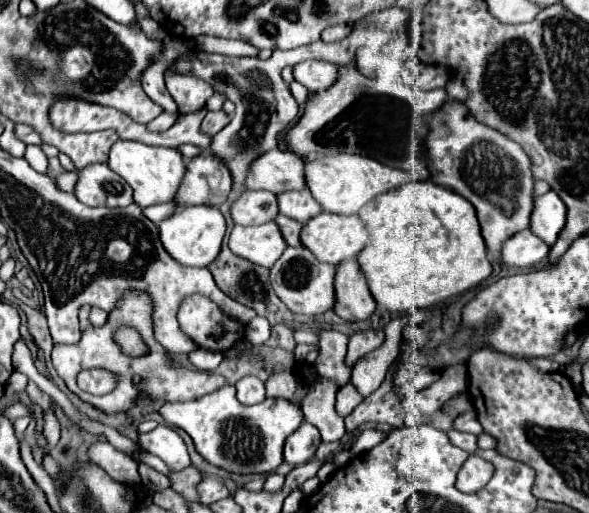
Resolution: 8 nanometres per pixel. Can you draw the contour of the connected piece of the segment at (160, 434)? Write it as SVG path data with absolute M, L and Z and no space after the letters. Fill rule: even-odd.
M157 425L153 431L141 433L139 445L145 451L161 457L175 473L191 465L183 439L167 425Z

